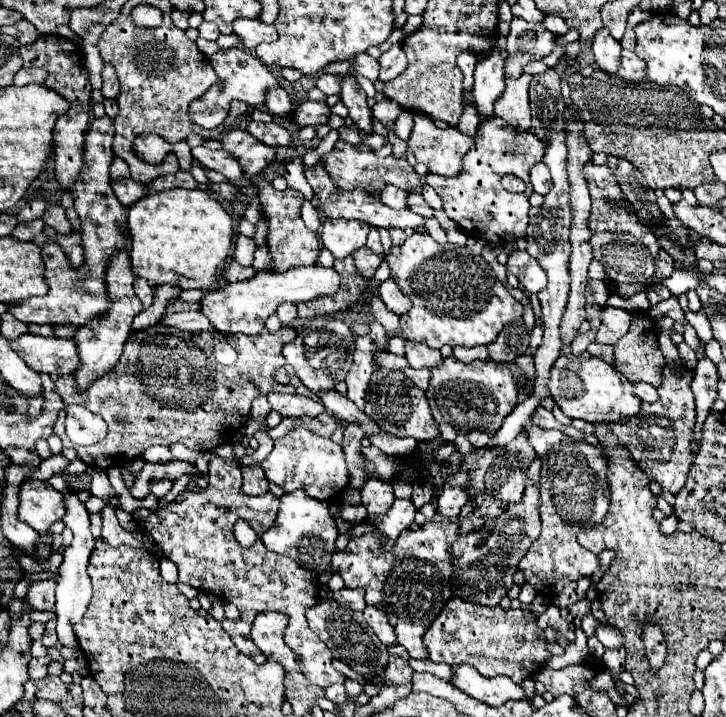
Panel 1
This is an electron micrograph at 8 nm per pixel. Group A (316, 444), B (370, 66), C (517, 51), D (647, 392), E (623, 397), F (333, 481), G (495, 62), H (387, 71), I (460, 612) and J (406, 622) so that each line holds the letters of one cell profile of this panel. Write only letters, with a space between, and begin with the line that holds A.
A F
B
C
D
E
G
H
I
J

